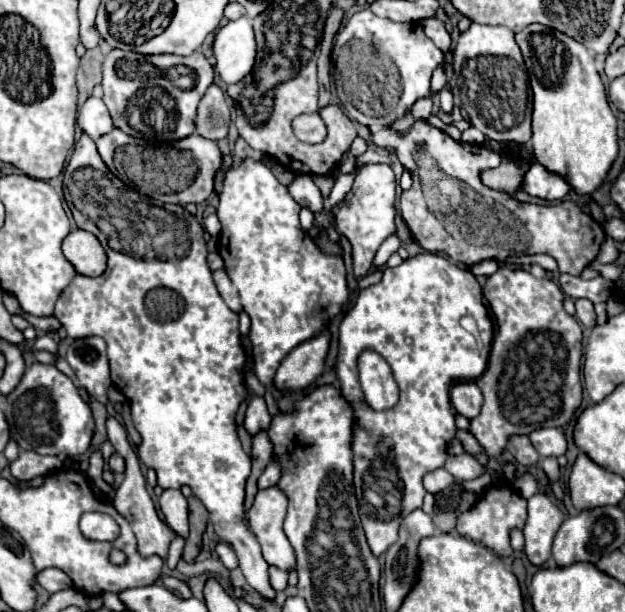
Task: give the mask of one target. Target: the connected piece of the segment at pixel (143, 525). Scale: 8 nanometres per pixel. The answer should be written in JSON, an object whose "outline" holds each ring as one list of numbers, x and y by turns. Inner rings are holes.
{"outline":[[108,416,108,418,106,418,106,430,108,430,108,440,112,442,112,446,114,446,116,452,126,460,126,472,124,472,126,478,124,478,122,486,116,490,116,496,114,496,114,502,112,502,112,504,114,504,114,508,130,522,130,526,132,526,136,538,138,538,138,552,140,552,142,556,144,556,144,554,156,554,156,556,160,556,160,558,166,558,168,546,170,546,170,542,174,540,174,532,158,518,158,512,156,512,156,508,154,508,154,502,150,500,150,496,148,496,148,492,146,492,146,480,144,480,142,472,140,472,138,456,134,454,130,442,128,442,128,438,126,438,124,426,122,426,116,418]]}

